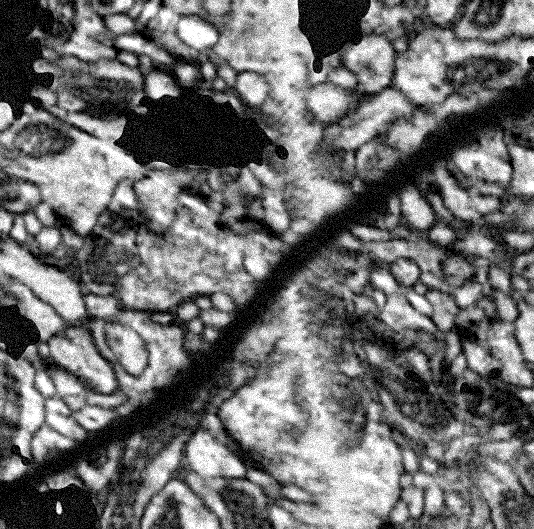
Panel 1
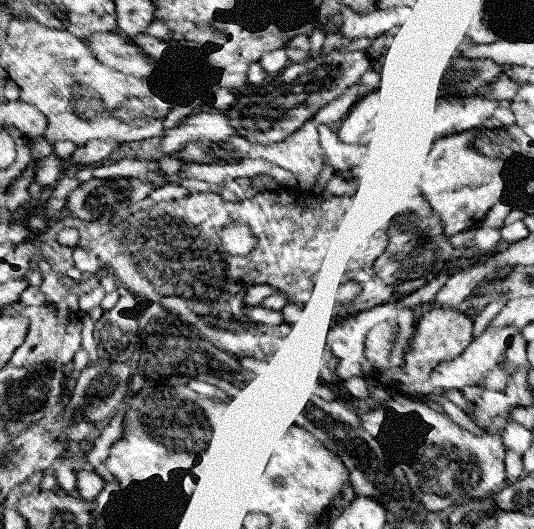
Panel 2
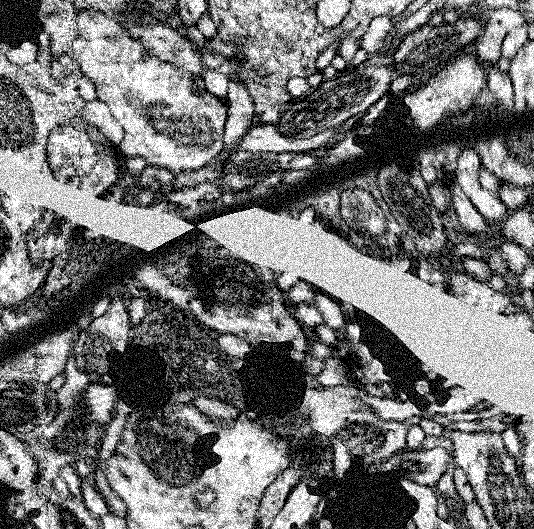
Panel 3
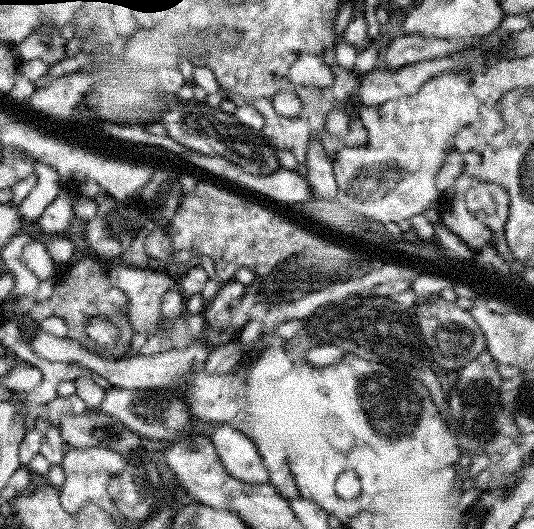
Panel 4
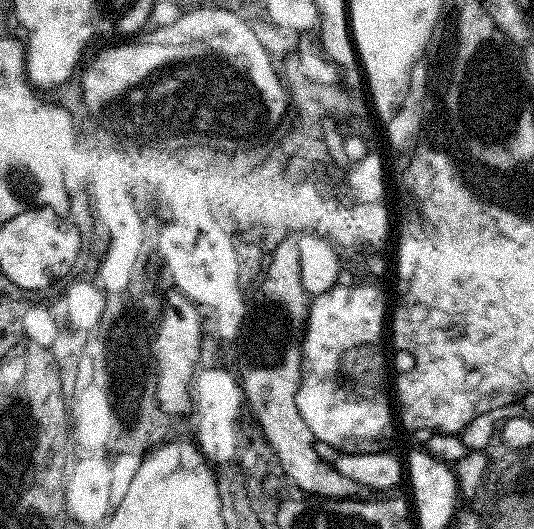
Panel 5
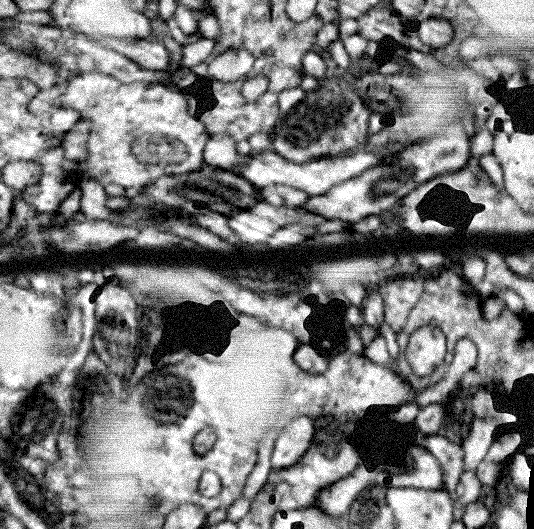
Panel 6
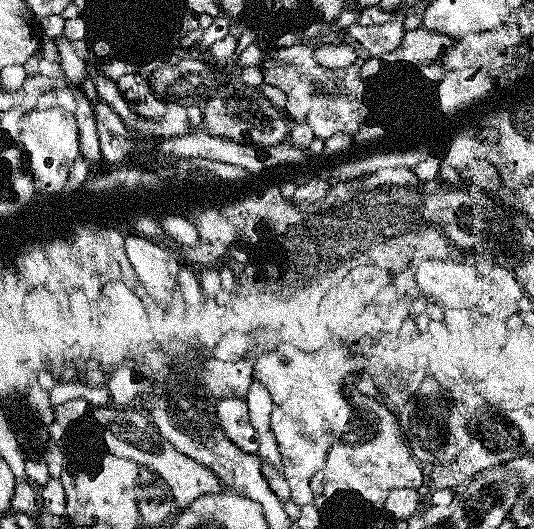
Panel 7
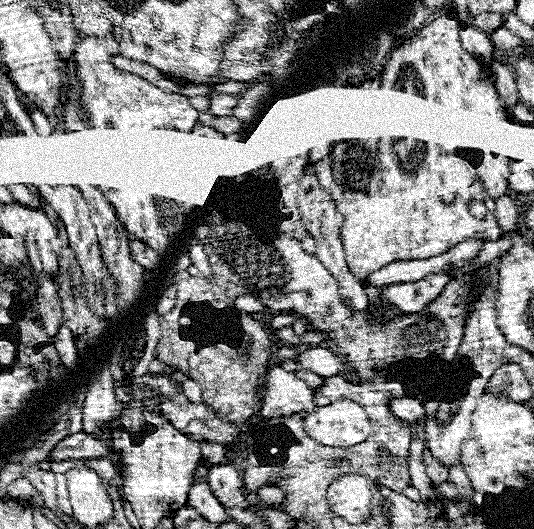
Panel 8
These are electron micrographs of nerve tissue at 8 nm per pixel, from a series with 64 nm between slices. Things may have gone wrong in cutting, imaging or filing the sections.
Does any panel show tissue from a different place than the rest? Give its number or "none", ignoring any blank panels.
5

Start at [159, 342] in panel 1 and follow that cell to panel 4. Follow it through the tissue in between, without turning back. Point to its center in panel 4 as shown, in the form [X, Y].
[146, 291]

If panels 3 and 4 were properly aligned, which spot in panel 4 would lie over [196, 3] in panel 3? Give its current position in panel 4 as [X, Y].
[351, 34]

